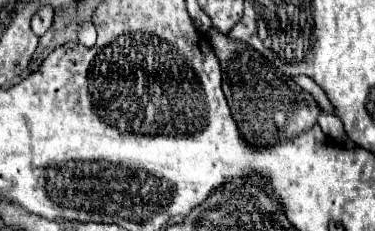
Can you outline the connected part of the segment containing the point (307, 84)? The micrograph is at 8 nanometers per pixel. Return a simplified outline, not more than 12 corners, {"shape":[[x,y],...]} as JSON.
{"shape":[[305,75],[293,77],[314,97],[322,111],[334,113],[326,93]]}

